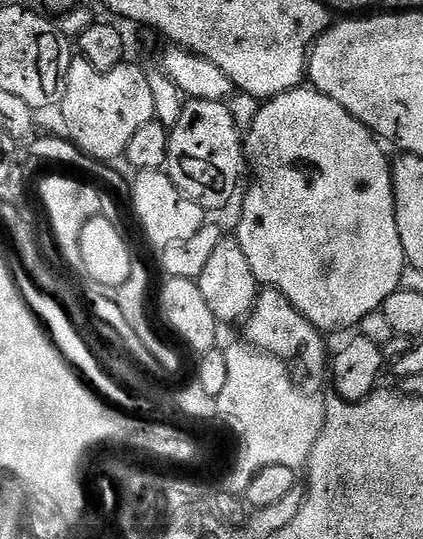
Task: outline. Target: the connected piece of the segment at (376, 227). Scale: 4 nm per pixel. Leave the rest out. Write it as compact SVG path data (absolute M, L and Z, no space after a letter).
M297 89L287 91L285 95L275 95L261 106L260 112L246 130L242 142L247 170L252 171L252 180L247 180L244 195L244 208L240 211L240 224L236 227L234 238L242 245L242 253L246 253L246 261L250 261L250 269L254 269L257 284L282 293L298 309L298 313L306 321L310 321L321 333L328 331L348 331L351 327L359 328L364 318L379 312L384 302L395 291L401 290L406 272L406 260L402 249L402 237L398 237L398 217L396 216L396 198L392 184L392 163L384 156L385 148L381 140L373 135L371 129L362 125L338 101L330 101L322 92L315 89Z

